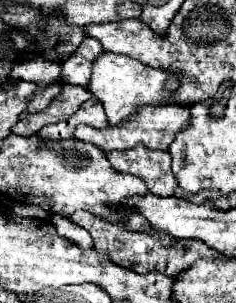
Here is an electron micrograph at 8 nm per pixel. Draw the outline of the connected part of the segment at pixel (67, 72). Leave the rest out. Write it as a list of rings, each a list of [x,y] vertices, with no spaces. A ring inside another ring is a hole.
[[[86,38],[80,48],[62,64],[62,76],[68,84],[78,84],[78,86],[88,86],[90,74],[92,74],[92,60],[104,52],[98,44],[98,40]]]

